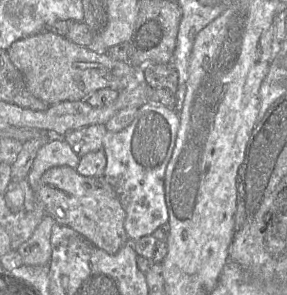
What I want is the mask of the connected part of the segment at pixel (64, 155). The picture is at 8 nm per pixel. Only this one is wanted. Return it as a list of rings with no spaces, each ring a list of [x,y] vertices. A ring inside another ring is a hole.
[[[56,137],[38,150],[26,179],[32,190],[36,191],[40,178],[48,169],[56,166],[69,166],[75,169],[79,160],[80,157],[69,144],[62,137]]]

